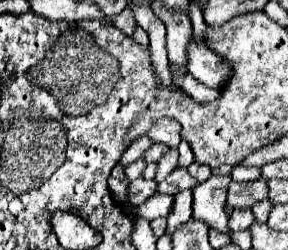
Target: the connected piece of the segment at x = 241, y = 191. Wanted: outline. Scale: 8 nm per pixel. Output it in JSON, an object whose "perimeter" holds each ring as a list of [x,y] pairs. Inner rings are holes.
{"perimeter":[[[263,179],[251,181],[251,183],[235,183],[231,181],[229,185],[229,199],[227,205],[231,209],[251,209],[253,203],[259,203],[261,199],[269,199],[269,189]]]}

